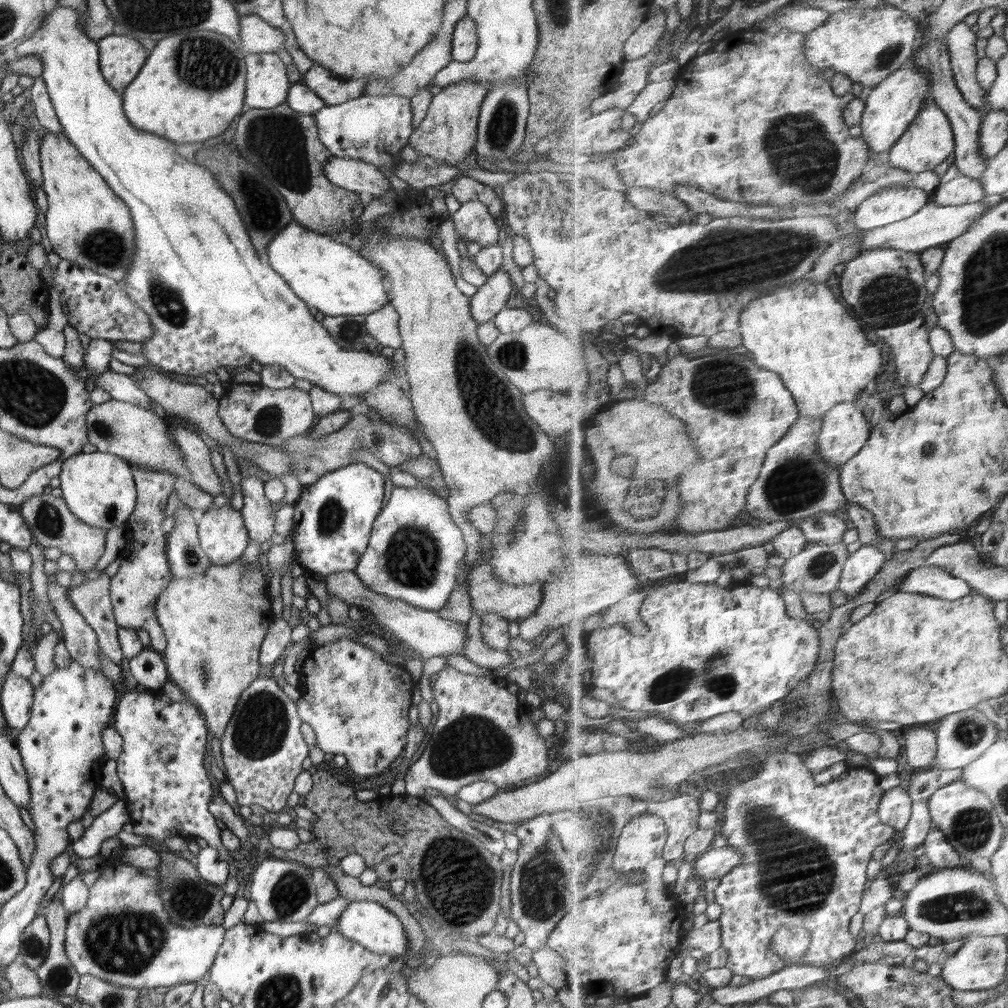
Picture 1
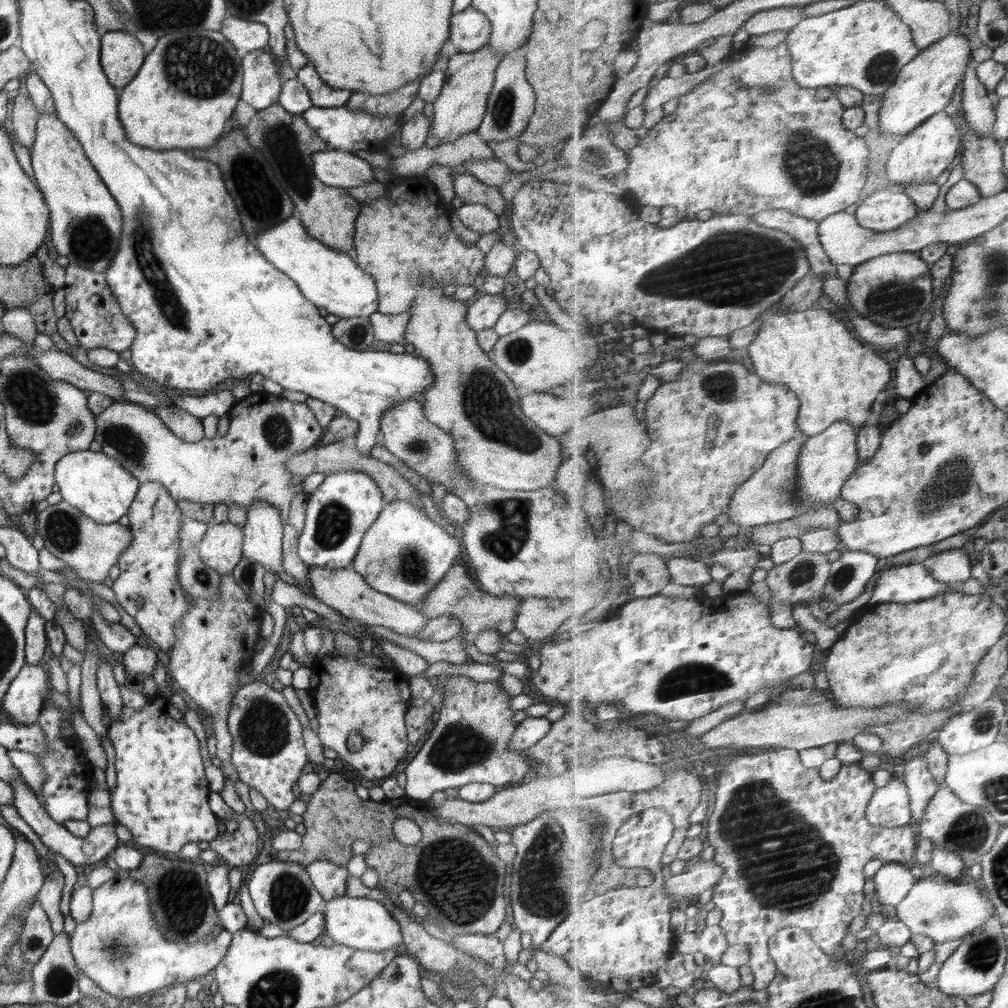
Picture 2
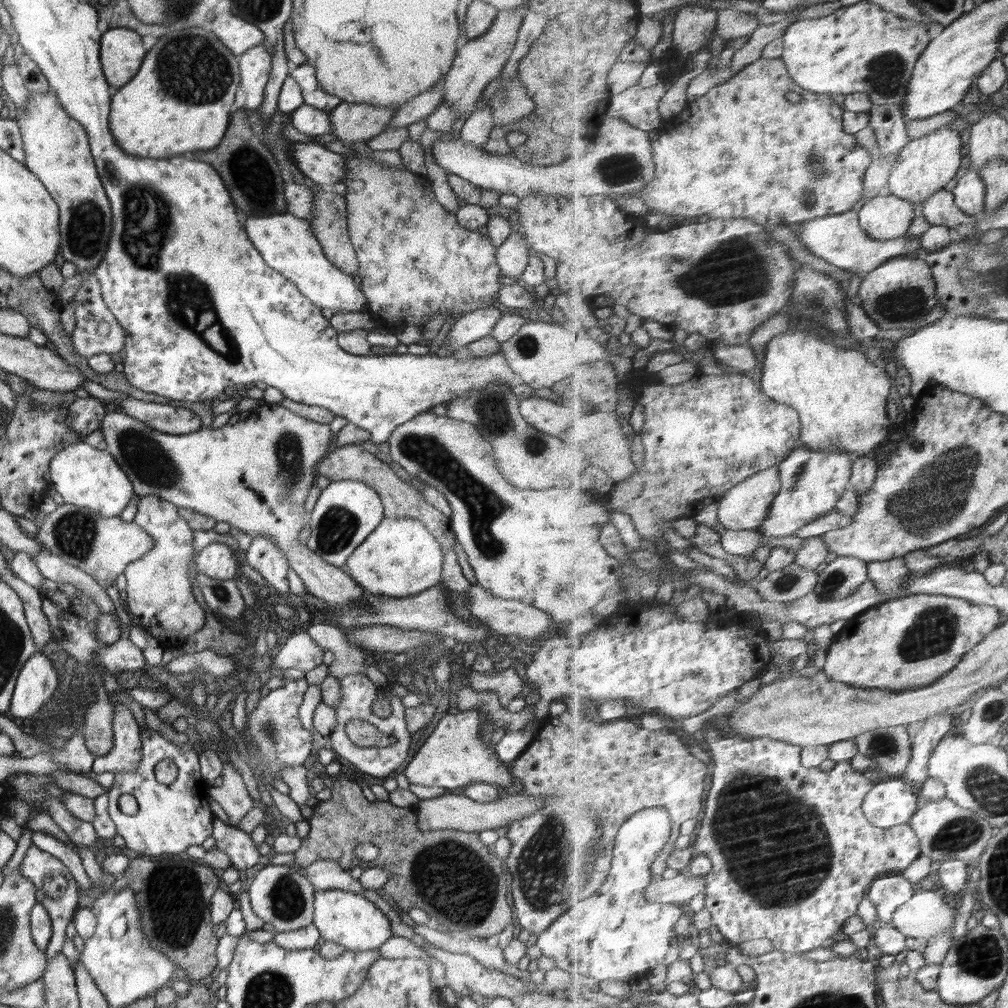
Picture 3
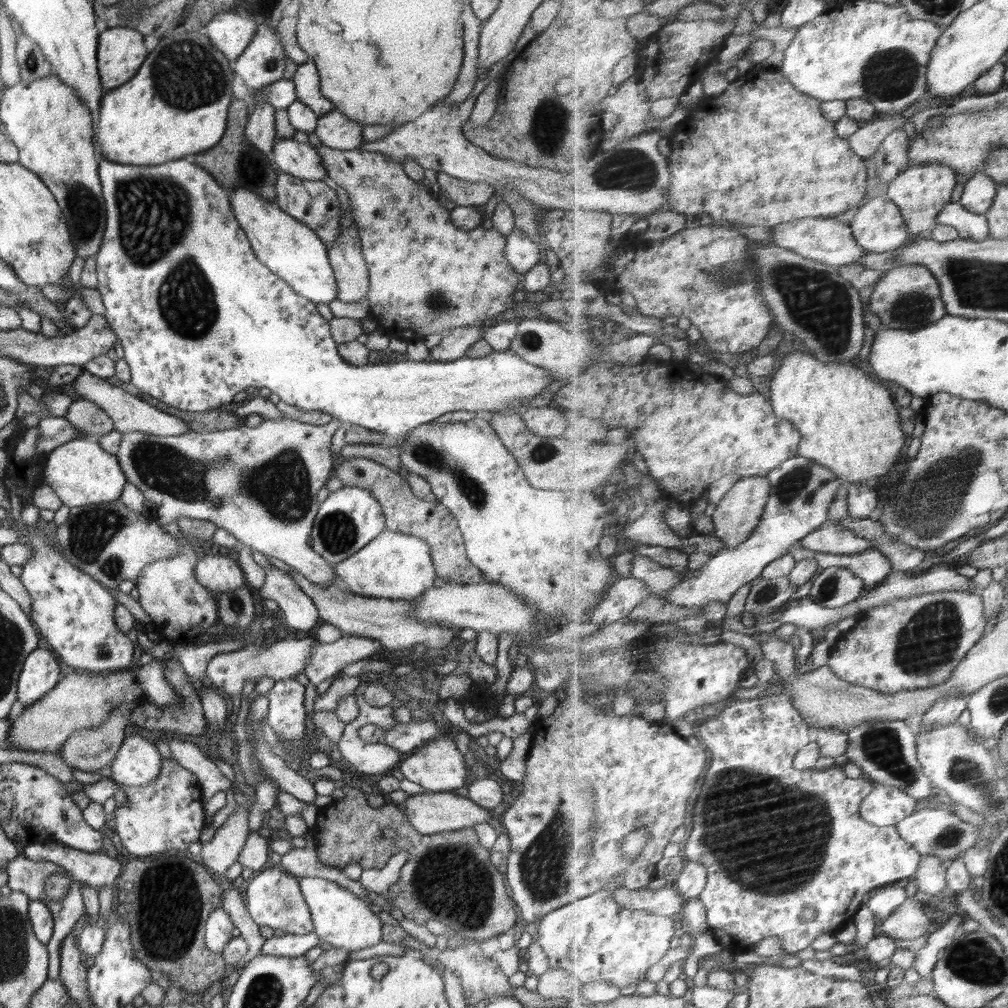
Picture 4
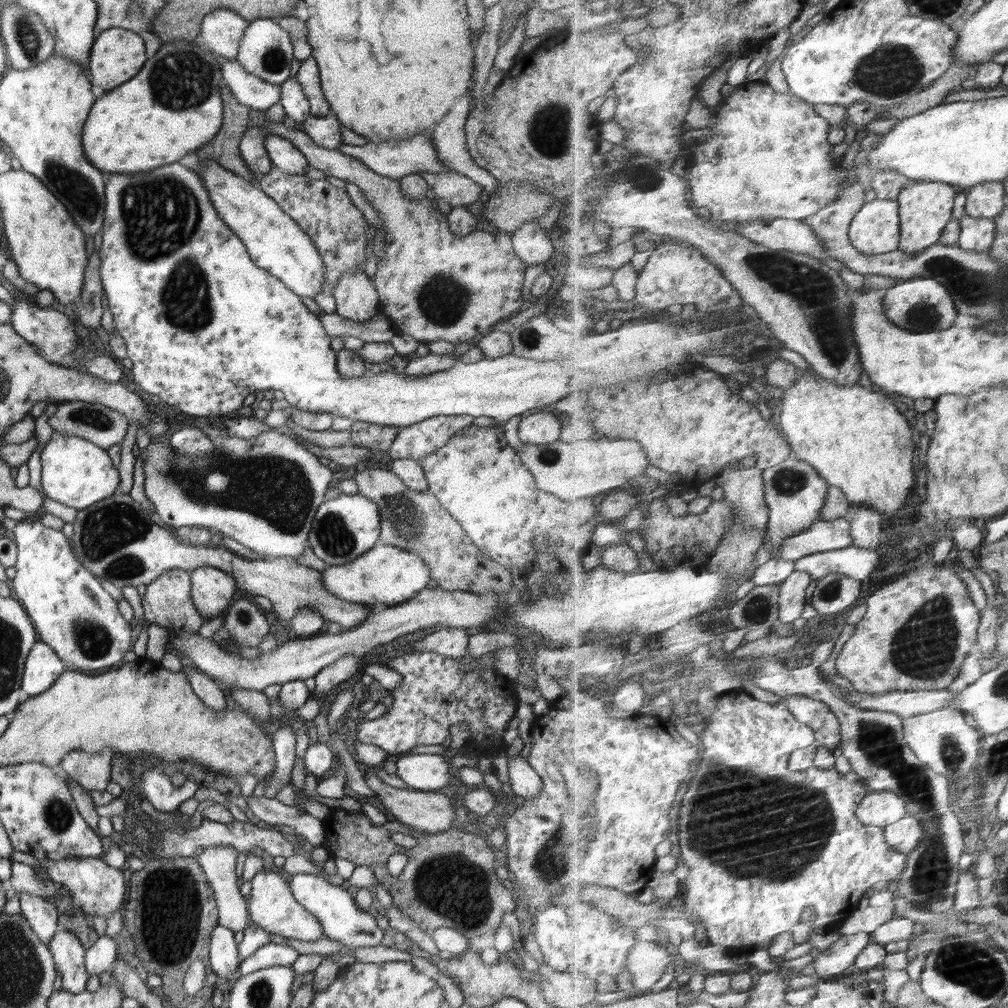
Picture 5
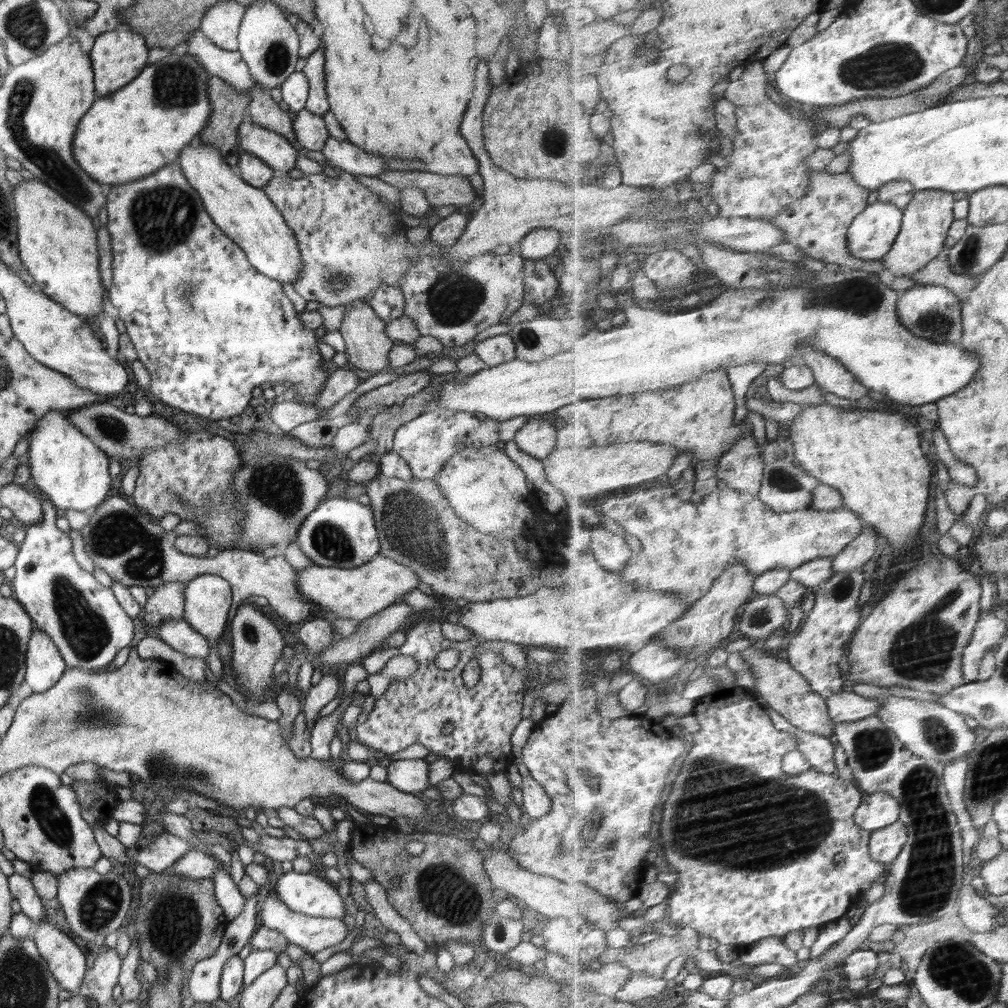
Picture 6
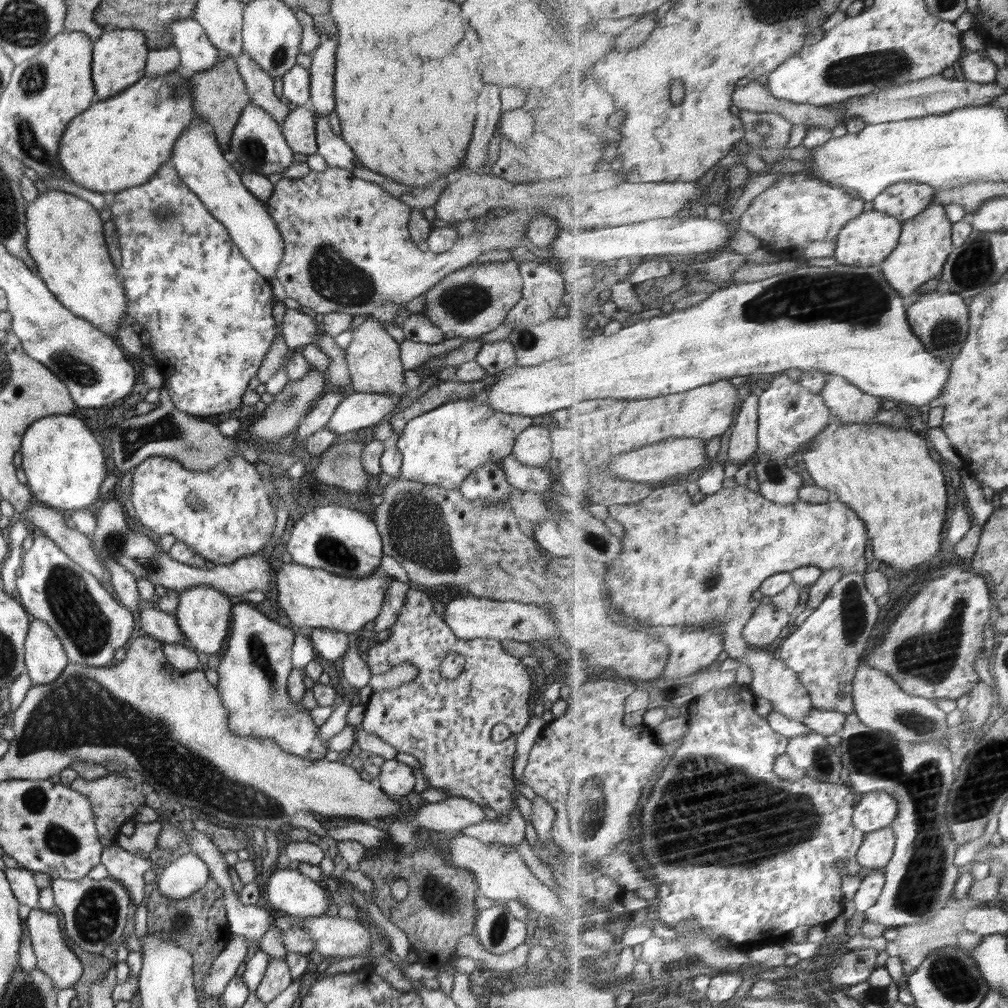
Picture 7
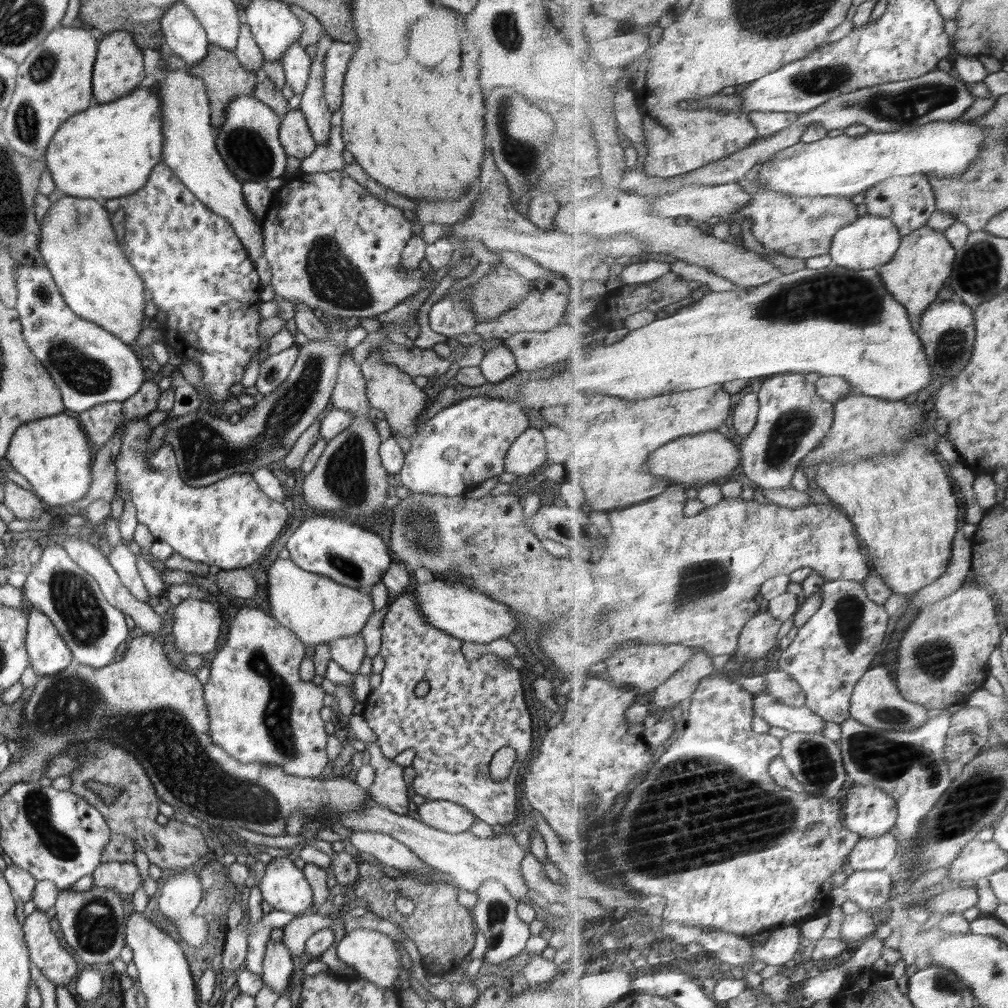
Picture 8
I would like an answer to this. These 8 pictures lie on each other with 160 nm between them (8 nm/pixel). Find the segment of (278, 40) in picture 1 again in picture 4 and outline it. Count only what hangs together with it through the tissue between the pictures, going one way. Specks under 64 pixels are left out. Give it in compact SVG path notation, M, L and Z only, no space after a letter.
M220 12L206 25L206 36L211 43L229 60L231 64L250 44L257 24L250 19L240 17L238 13Z

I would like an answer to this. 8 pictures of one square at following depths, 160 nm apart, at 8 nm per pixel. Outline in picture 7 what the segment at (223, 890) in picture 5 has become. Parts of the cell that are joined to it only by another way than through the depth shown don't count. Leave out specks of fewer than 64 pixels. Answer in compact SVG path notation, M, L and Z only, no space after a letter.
M190 852L163 868L157 881L160 893L164 897L182 901L200 890L210 876L206 863L198 855Z

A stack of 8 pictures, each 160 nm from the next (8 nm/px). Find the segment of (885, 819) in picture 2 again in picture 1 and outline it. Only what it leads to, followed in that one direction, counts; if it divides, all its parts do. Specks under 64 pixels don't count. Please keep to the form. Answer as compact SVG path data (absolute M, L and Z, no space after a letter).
M901 784L885 792L881 800L879 815L884 824L892 825L902 832L913 817L914 800Z

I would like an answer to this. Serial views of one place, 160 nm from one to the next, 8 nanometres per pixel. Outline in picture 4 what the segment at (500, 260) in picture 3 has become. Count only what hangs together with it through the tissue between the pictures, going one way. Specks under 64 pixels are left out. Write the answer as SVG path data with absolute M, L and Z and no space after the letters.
M515 228L506 237L506 259L517 274L525 274L543 261L543 252L539 246L522 230Z

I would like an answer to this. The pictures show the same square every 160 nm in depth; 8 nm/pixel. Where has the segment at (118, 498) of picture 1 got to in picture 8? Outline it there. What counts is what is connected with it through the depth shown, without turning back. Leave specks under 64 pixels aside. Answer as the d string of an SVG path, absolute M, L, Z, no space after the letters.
M60 414L21 424L12 435L5 459L32 485L33 493L50 506L62 506L80 500L92 482L92 450L76 419Z

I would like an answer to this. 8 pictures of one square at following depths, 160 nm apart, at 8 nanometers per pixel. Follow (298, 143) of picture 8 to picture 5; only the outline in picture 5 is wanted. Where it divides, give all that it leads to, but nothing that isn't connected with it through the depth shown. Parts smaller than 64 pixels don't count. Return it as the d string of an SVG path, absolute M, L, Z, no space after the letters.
M333 113L326 117L310 114L302 126L304 126L303 132L322 148L335 150L343 144L342 135L340 135L342 125Z

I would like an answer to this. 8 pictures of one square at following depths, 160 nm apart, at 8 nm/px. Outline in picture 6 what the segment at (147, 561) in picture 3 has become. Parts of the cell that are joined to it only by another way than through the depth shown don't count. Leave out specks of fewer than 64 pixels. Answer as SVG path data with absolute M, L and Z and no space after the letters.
M167 582L155 588L142 615L148 628L157 631L166 620L184 620L185 588L184 582Z

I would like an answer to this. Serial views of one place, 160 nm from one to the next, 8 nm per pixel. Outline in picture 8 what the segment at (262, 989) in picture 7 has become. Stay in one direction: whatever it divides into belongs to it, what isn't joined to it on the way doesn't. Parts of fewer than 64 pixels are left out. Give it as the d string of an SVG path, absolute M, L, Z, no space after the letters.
M268 939L263 960L263 981L269 992L280 994L291 984L295 971L290 949L282 941Z

